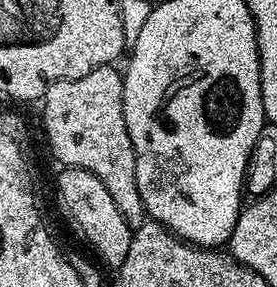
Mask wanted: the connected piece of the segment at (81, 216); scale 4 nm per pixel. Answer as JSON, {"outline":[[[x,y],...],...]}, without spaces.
{"outline":[[[75,166],[59,169],[58,198],[66,209],[68,217],[74,221],[76,229],[82,233],[82,238],[107,262],[111,268],[124,264],[124,256],[128,256],[128,244],[132,244],[132,231],[130,225],[120,216],[120,208],[109,194],[108,188],[92,176],[92,172],[84,172]]]}

